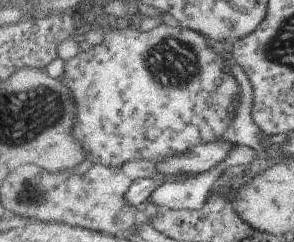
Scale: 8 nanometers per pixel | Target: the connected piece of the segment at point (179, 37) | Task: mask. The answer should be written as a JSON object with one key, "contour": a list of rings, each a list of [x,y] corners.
{"contour":[[[137,22],[131,25],[131,29],[109,30],[103,35],[103,41],[96,46],[91,46],[87,51],[78,53],[73,58],[65,61],[63,83],[73,91],[75,103],[79,105],[77,111],[77,139],[81,141],[85,155],[91,163],[95,165],[107,165],[107,167],[123,167],[131,159],[157,159],[157,157],[169,157],[177,151],[189,151],[191,147],[197,145],[207,145],[207,143],[221,142],[221,134],[231,125],[237,115],[240,103],[240,88],[237,79],[227,70],[228,60],[226,55],[218,47],[208,47],[203,34],[181,27],[169,27],[169,25],[159,24],[157,27],[141,31]]]}

